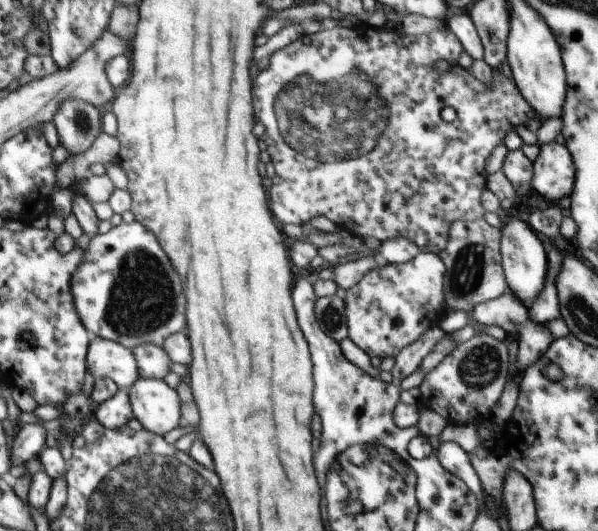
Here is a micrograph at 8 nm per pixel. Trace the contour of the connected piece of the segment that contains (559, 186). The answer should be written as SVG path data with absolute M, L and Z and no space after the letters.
M551 141L539 146L540 153L533 161L533 191L542 195L551 203L559 203L564 197L570 197L574 189L575 165L570 151L566 146L555 141Z

